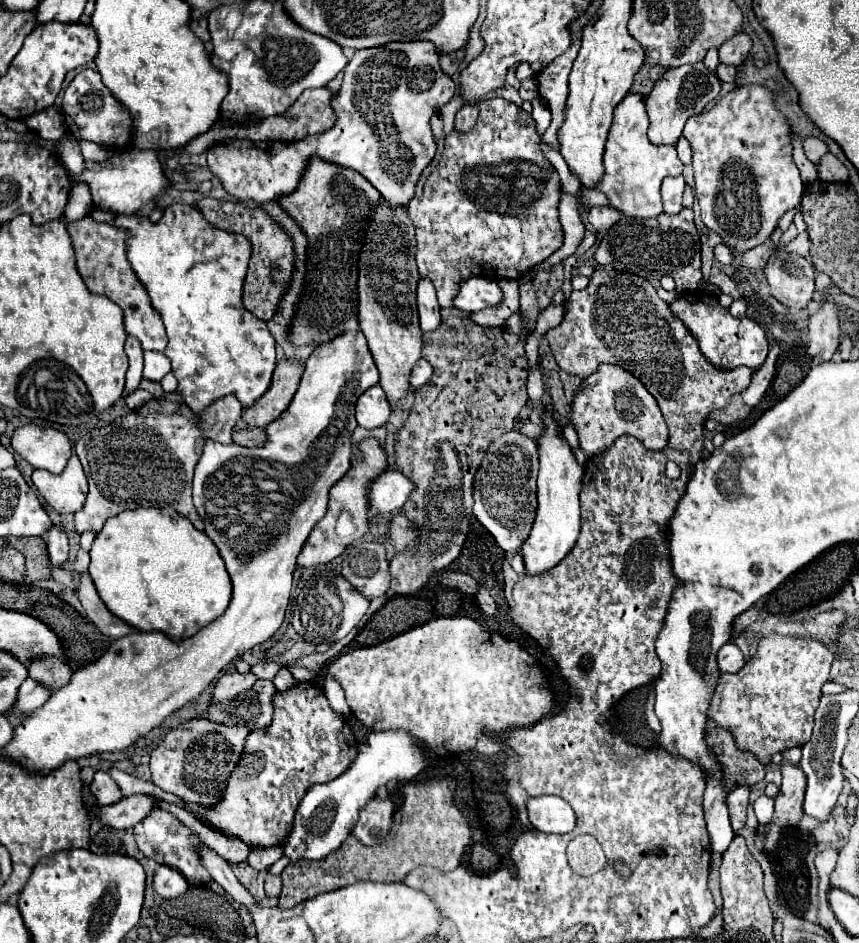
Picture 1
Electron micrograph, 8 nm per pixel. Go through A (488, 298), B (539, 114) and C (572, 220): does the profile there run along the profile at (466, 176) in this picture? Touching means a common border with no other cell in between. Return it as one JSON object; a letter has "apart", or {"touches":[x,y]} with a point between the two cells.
{"A":{"touches":[469,277]},"B":{"touches":[534,126]},"C":{"touches":[561,230]}}

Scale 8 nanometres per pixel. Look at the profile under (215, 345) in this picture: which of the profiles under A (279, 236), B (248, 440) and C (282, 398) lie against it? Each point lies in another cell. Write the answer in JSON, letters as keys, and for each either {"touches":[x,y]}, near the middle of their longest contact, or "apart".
{"A":{"touches":[246,272]},"B":"apart","C":{"touches":[267,389]}}

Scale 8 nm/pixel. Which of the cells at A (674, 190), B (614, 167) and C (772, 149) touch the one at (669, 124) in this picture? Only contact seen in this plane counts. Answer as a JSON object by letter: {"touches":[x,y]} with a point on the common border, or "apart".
{"A":"apart","B":{"touches":[648,126]},"C":{"touches":[688,118]}}

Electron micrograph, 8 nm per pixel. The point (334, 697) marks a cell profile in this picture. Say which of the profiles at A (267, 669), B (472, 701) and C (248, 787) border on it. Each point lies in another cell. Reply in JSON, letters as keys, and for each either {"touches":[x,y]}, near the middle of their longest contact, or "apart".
{"A":"apart","B":{"touches":[341,688]},"C":{"touches":[331,705]}}

